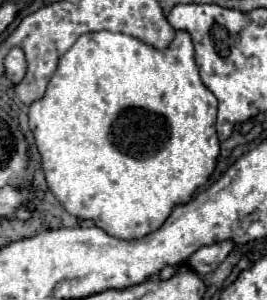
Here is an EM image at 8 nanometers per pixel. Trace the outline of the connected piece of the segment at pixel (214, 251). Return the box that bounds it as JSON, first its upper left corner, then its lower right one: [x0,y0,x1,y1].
[183,242,233,276]

